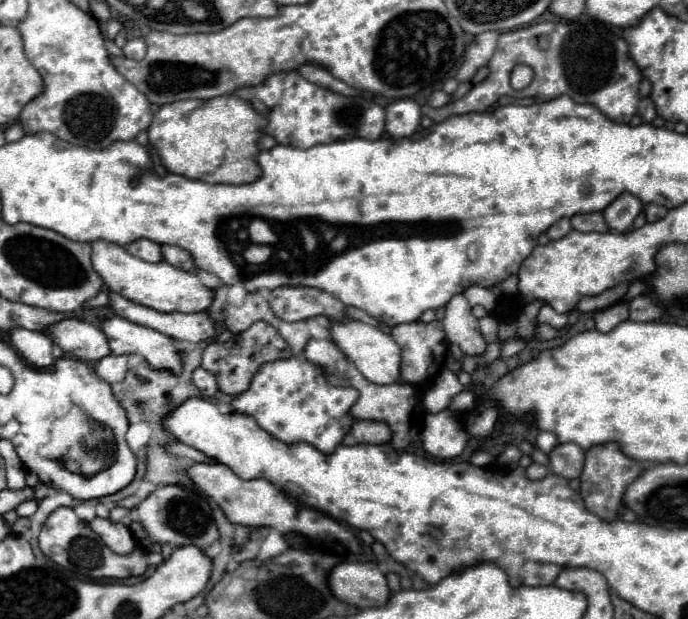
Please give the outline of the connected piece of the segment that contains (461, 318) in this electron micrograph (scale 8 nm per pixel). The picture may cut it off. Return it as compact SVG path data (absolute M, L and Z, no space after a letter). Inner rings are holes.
M455 295L445 305L443 329L447 333L447 339L457 341L465 355L477 357L485 353L487 343L479 333L479 321L473 317L471 307L463 295Z

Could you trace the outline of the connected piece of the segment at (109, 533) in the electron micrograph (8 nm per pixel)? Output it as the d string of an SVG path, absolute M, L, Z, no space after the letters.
M95 517L87 523L103 541L109 549L113 549L115 553L121 553L121 555L127 555L131 553L135 547L137 547L137 541L133 539L129 527L121 525L121 523L115 523L111 519L101 519L101 517Z

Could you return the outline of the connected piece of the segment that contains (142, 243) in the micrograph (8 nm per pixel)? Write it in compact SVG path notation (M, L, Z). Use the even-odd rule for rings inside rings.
M149 239L133 241L133 243L129 243L125 249L127 249L131 255L135 255L135 257L139 257L139 259L143 259L143 261L157 263L157 261L163 259L163 257L161 257L161 249L159 249L159 245L153 243L153 241L149 241Z

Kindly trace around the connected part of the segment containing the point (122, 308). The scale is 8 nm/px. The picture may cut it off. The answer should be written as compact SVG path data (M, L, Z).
M111 293L111 311L137 325L157 329L179 341L201 343L215 337L215 323L207 313L159 313L155 309L137 305L119 293Z

